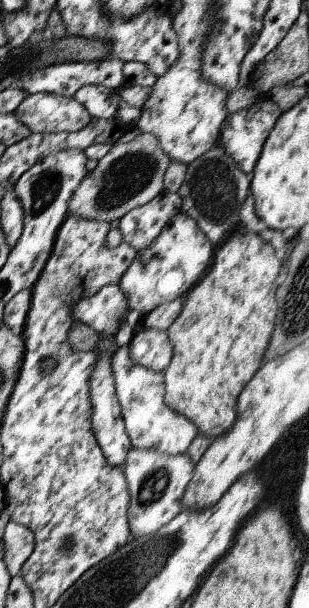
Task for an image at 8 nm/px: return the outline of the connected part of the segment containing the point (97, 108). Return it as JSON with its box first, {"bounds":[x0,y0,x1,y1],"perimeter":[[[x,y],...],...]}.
{"bounds":[74,85,118,119],"perimeter":[[[104,85],[85,86],[77,90],[74,98],[95,119],[111,119],[117,115],[118,97],[115,89],[109,89]]]}

